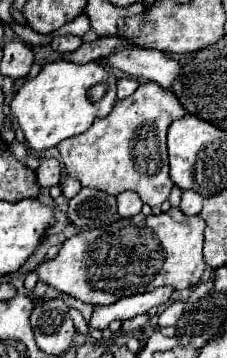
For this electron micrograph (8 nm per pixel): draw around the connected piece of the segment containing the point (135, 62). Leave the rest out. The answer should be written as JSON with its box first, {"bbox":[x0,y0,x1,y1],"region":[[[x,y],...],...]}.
{"bbox":[106,50,182,90],"region":[[[120,50],[106,58],[106,62],[128,76],[152,80],[164,90],[170,90],[172,84],[180,78],[182,64],[158,50]]]}

